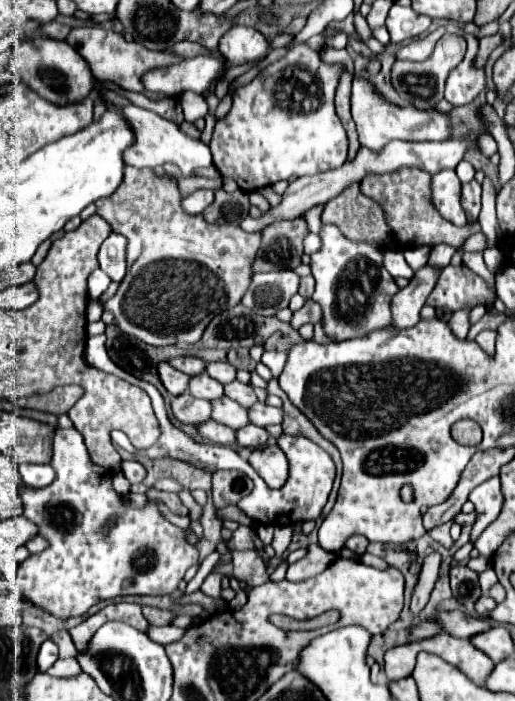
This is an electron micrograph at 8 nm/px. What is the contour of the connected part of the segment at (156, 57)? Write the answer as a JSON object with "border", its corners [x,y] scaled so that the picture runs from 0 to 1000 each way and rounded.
{"border":[[[192,36],[144,39],[136,44],[136,50],[128,53],[128,61],[136,67],[144,67],[171,87],[171,93],[190,116],[210,113],[210,116],[221,116],[225,121],[233,121],[237,127],[280,133],[280,136],[287,136],[287,133],[280,130],[272,110],[299,96],[322,96],[322,93],[334,93],[338,87],[350,84],[326,73],[291,73],[280,64],[268,64],[264,58],[245,58],[233,47],[214,44],[214,41],[198,41]]]}

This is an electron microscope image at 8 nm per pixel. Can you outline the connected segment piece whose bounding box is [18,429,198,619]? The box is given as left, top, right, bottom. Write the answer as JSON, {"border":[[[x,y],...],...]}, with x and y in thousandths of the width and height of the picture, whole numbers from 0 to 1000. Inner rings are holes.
{"border":[[[109,612],[97,663],[109,675],[105,689],[82,698],[39,695],[47,738],[74,749],[74,763],[93,772],[85,786],[58,792],[39,806],[35,835],[43,849],[85,872],[132,883],[167,874],[194,854],[221,854],[233,849],[326,849],[342,843],[361,812],[384,800],[381,780],[369,777],[357,763],[346,763],[346,752],[338,752],[299,718],[287,718],[276,726],[237,723],[233,709],[217,698],[216,675],[175,658],[163,626],[148,612]],[[221,732],[229,732],[225,752],[210,763],[198,763],[198,746]]]}

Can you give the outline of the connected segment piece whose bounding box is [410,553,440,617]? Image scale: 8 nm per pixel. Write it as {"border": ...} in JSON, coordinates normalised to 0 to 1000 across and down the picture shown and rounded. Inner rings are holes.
{"border":[[[839,789],[839,792],[831,792],[823,797],[819,817],[816,817],[812,835],[808,835],[804,849],[800,849],[800,860],[796,860],[796,872],[800,872],[804,880],[812,880],[812,874],[831,860],[831,852],[835,852],[835,846],[843,840],[847,826],[850,826],[850,809],[854,809],[854,792],[850,789]]]}

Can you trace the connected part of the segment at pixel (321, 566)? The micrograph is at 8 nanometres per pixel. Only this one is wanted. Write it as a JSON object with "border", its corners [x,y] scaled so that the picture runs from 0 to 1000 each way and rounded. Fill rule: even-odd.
{"border":[[[606,775],[606,777],[598,780],[598,792],[559,809],[555,826],[559,826],[559,829],[586,829],[586,826],[610,823],[610,820],[617,820],[621,815],[629,815],[649,797],[652,797],[652,792],[629,786],[621,777]]]}

